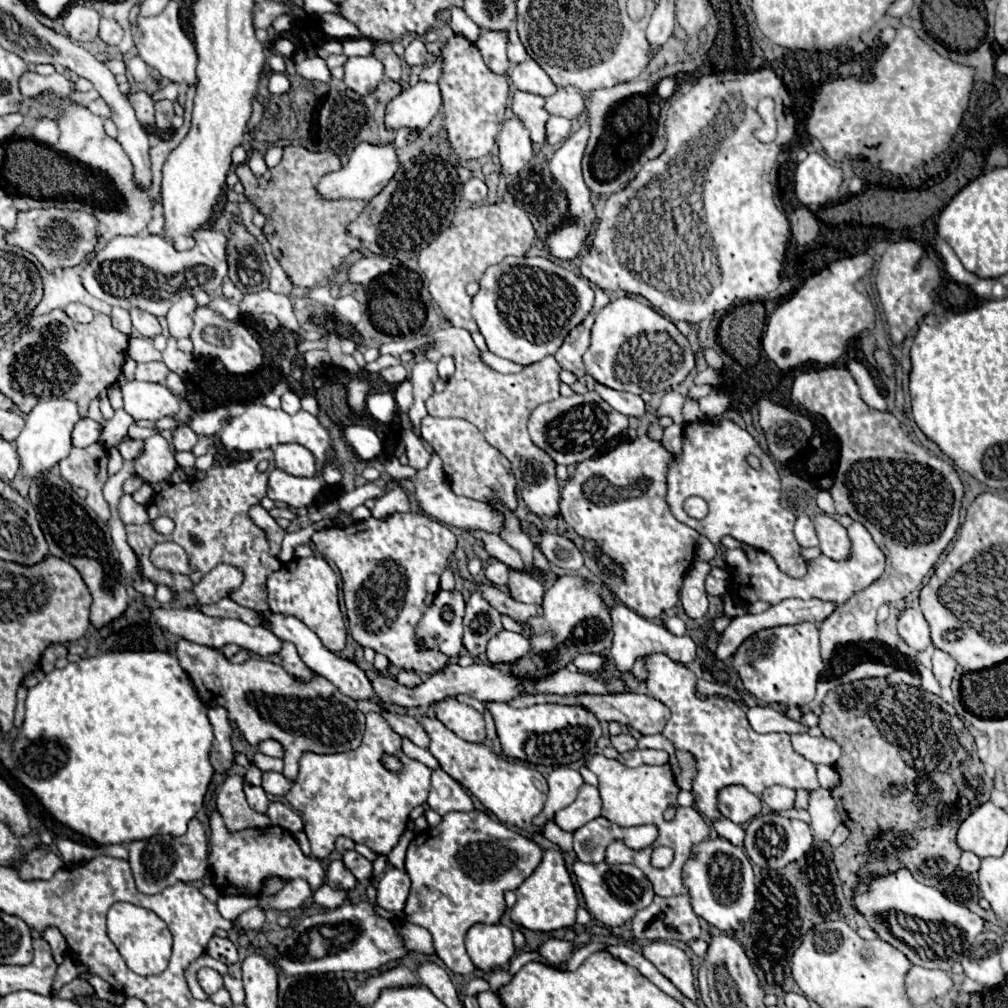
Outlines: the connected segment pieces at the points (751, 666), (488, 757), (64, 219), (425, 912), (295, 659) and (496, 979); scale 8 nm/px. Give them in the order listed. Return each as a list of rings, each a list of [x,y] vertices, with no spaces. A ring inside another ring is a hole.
[[[813,622],[759,630],[737,648],[733,654],[733,668],[743,680],[745,690],[761,702],[777,702],[783,706],[809,704],[815,698],[815,684],[825,670],[819,648],[819,630]]]
[[[421,718],[425,732],[431,738],[429,752],[439,760],[439,766],[455,778],[461,786],[471,790],[479,798],[479,802],[493,812],[503,824],[515,826],[523,832],[535,834],[539,828],[533,824],[533,818],[541,814],[541,808],[547,800],[547,780],[541,772],[527,768],[521,762],[509,762],[497,758],[489,746],[471,744],[457,738],[449,728],[445,728],[437,718]]]
[[[61,208],[19,210],[17,224],[11,232],[5,234],[5,242],[31,252],[41,262],[41,266],[49,274],[53,274],[57,268],[81,266],[87,260],[87,256],[95,250],[95,244],[99,242],[95,226],[97,218],[83,210],[61,210]]]
[[[481,810],[473,812],[449,812],[437,828],[419,832],[407,848],[405,870],[411,878],[411,892],[405,904],[405,918],[417,926],[423,926],[433,936],[435,954],[443,964],[457,974],[471,974],[475,966],[465,952],[465,934],[473,924],[497,924],[505,912],[505,890],[515,890],[531,872],[539,866],[543,850],[529,838],[509,830],[499,820],[489,818]]]
[[[283,642],[281,646],[281,652],[277,654],[281,658],[281,666],[293,676],[293,678],[299,678],[299,680],[311,680],[315,674],[303,664],[303,660],[297,656],[297,648],[289,642]]]
[[[493,970],[491,976],[489,976],[489,984],[491,984],[491,990],[497,992],[497,988],[503,988],[505,984],[509,984],[509,980],[513,978],[511,972],[507,970]]]

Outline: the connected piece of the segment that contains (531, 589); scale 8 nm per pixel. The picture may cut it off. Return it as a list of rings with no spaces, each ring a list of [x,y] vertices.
[[[515,570],[509,572],[509,582],[507,582],[509,590],[511,590],[511,596],[519,602],[525,602],[525,604],[541,604],[541,598],[543,598],[543,584],[525,576],[525,574],[519,574]]]

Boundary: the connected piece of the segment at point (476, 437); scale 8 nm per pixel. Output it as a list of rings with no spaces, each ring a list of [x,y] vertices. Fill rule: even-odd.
[[[427,414],[421,420],[421,436],[441,456],[441,460],[445,464],[445,474],[447,474],[455,494],[463,496],[463,484],[467,484],[471,488],[473,496],[479,500],[487,500],[487,498],[497,496],[511,510],[517,508],[515,476],[511,472],[509,460],[497,448],[493,448],[471,422],[457,420],[457,418],[443,420],[443,418],[435,418],[435,416]]]

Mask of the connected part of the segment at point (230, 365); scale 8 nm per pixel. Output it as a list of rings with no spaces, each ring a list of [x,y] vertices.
[[[197,308],[195,310],[191,342],[195,346],[193,354],[215,356],[233,374],[249,374],[249,372],[257,370],[263,362],[263,350],[261,350],[259,342],[251,336],[251,332],[245,326],[241,326],[239,322],[231,322],[231,320],[223,318],[221,314],[209,310],[209,308]]]

